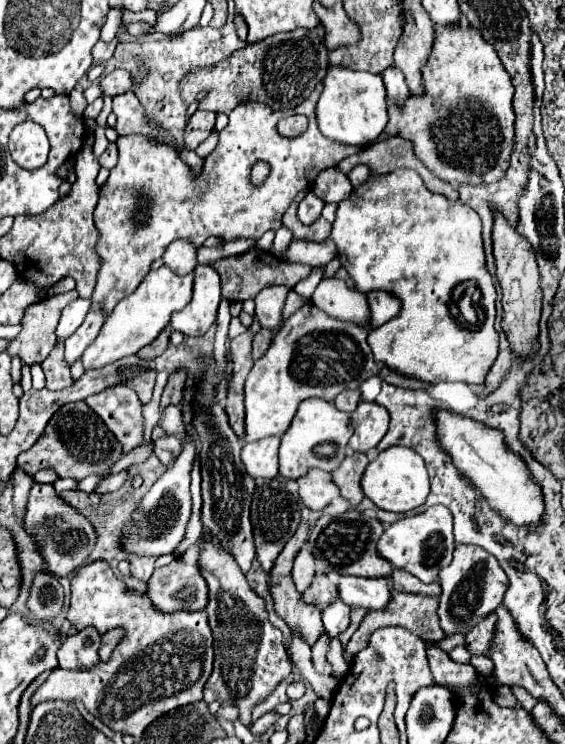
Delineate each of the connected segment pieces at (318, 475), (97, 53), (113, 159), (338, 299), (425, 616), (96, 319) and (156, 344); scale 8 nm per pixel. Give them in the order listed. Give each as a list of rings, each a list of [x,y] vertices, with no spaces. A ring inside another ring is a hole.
[[[309,469],[309,473],[305,473],[305,477],[297,479],[297,483],[299,483],[297,493],[309,509],[321,511],[329,505],[331,499],[339,497],[339,489],[331,481],[331,473],[327,473],[327,471]]]
[[[113,39],[111,43],[99,41],[99,43],[93,47],[93,59],[95,59],[97,63],[111,59],[111,55],[113,55],[113,51],[115,51],[115,45],[117,45],[117,39]]]
[[[109,143],[105,153],[99,157],[99,165],[103,168],[113,169],[115,163],[117,163],[117,145]]]
[[[323,277],[311,295],[311,303],[341,321],[355,321],[359,325],[367,325],[369,321],[365,295],[347,287],[347,283],[337,277]]]
[[[393,591],[393,601],[389,601],[389,605],[385,605],[385,609],[369,609],[365,619],[361,621],[359,629],[353,633],[349,645],[347,645],[347,653],[357,655],[361,649],[367,647],[369,637],[373,631],[387,627],[387,625],[399,625],[409,629],[411,633],[415,633],[417,637],[421,637],[423,641],[441,641],[445,637],[445,633],[439,627],[439,617],[437,617],[437,605],[439,599],[437,597],[427,597],[427,595],[413,595],[413,593],[401,593],[401,591]]]
[[[93,305],[85,317],[85,321],[81,323],[81,327],[77,327],[77,331],[73,335],[69,335],[69,339],[65,339],[65,361],[71,365],[75,359],[79,359],[83,355],[83,351],[95,341],[95,337],[99,335],[101,325],[105,323],[105,311],[101,305]]]
[[[171,327],[163,329],[163,333],[151,345],[141,349],[141,353],[137,353],[137,357],[141,357],[141,359],[155,359],[155,357],[159,357],[165,351],[167,343],[169,343],[169,335],[171,335]]]

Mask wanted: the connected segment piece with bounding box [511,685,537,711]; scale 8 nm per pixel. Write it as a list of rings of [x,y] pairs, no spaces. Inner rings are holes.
[[[513,685],[511,687],[511,691],[513,691],[513,695],[515,695],[515,699],[523,705],[523,709],[525,711],[531,711],[535,705],[537,705],[537,699],[533,697],[533,695],[529,695],[523,687],[519,687],[519,685]]]

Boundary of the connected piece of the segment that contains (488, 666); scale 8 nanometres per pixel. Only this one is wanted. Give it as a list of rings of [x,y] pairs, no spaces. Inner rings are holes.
[[[472,656],[469,662],[480,675],[490,675],[494,670],[494,664],[485,656]]]

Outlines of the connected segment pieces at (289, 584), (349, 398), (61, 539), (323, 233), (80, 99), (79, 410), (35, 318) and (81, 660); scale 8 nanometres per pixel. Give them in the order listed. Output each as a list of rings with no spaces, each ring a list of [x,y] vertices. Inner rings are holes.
[[[299,525],[297,533],[291,537],[291,541],[283,547],[281,555],[277,557],[277,563],[273,563],[273,573],[269,573],[269,593],[273,597],[273,607],[275,613],[289,625],[289,629],[297,629],[297,633],[301,633],[301,637],[305,637],[307,645],[315,645],[317,637],[321,637],[323,625],[321,625],[321,611],[315,605],[307,605],[301,601],[301,593],[297,593],[293,581],[291,581],[291,567],[293,567],[293,559],[297,555],[297,551],[301,549],[301,545],[307,541],[309,537],[309,525]]]
[[[355,389],[355,391],[345,391],[345,393],[339,393],[337,397],[335,397],[335,405],[337,405],[337,409],[341,409],[341,411],[347,411],[347,413],[353,413],[353,409],[357,407],[357,403],[359,403],[359,399],[361,399],[361,393],[359,393],[359,389]]]
[[[37,483],[33,485],[29,493],[25,523],[27,523],[27,531],[41,545],[41,555],[45,557],[49,569],[55,575],[67,575],[77,567],[85,565],[97,541],[91,523],[85,521],[85,517],[77,509],[73,509],[69,503],[59,499],[53,485],[37,485]]]
[[[303,189],[301,193],[297,193],[297,201],[293,201],[293,205],[285,211],[283,215],[283,225],[289,227],[293,231],[295,239],[309,239],[309,241],[325,241],[331,233],[331,223],[325,217],[319,217],[313,225],[303,225],[297,219],[297,205],[301,203],[301,199],[309,193],[311,189]]]
[[[73,91],[73,93],[69,93],[69,99],[73,113],[75,113],[77,117],[81,117],[83,111],[85,111],[85,107],[87,107],[87,101],[85,101],[83,93],[81,93],[81,91]]]
[[[77,401],[63,405],[51,417],[45,433],[29,451],[19,455],[17,465],[29,475],[37,473],[39,469],[53,469],[61,479],[69,477],[81,481],[89,475],[105,475],[105,471],[115,465],[121,453],[121,443],[103,425],[101,417],[95,411],[91,411],[83,401]]]
[[[69,291],[29,305],[21,319],[21,333],[7,345],[9,355],[19,357],[29,367],[41,363],[53,349],[53,341],[57,341],[55,329],[63,307],[77,297],[77,291]]]
[[[87,627],[71,637],[67,637],[57,653],[61,669],[89,669],[99,661],[99,633],[93,627]],[[85,639],[89,645],[85,645]]]

